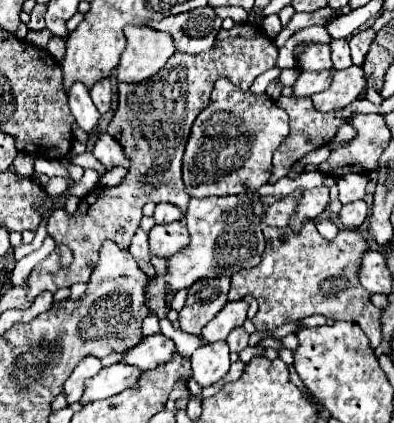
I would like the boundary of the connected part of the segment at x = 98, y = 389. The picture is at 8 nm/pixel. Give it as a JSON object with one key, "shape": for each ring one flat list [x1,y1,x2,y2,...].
{"shape":[[126,363,104,367,104,369,100,369,98,375,94,375,86,381,86,391,84,391,82,403,106,399,106,397,118,395,130,387,138,389,140,377,142,377,142,371,138,367,132,367]]}

